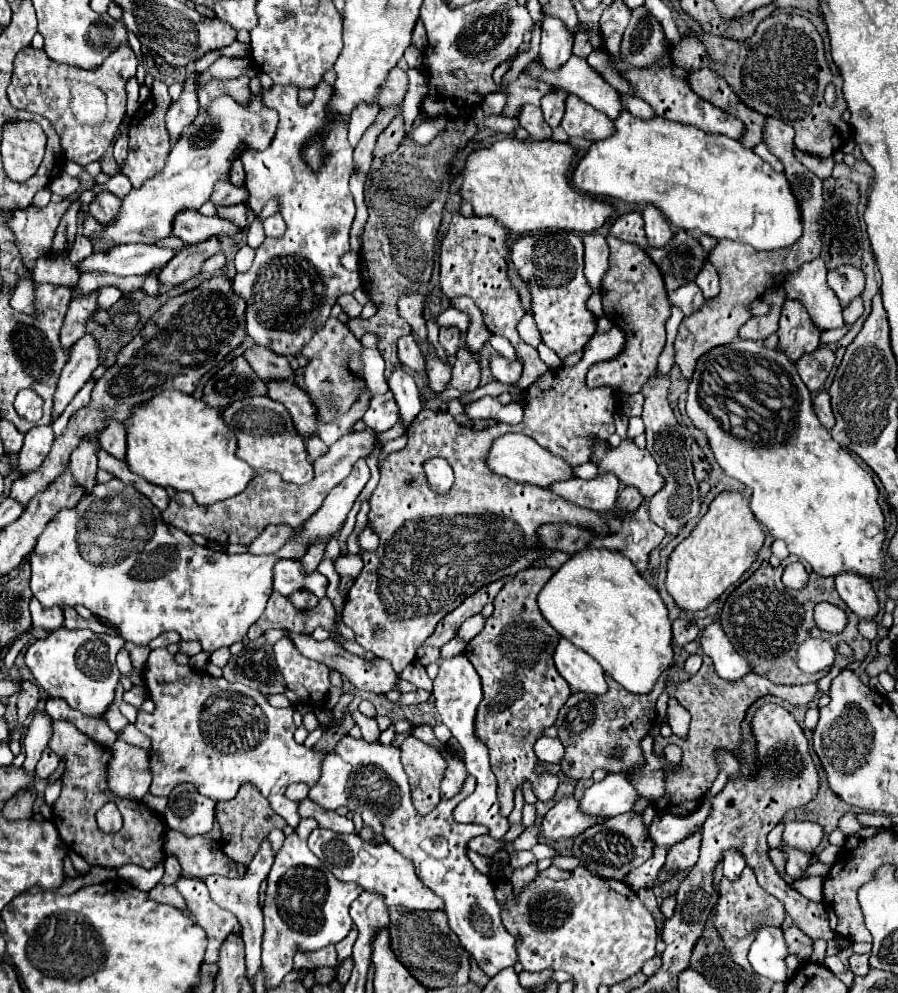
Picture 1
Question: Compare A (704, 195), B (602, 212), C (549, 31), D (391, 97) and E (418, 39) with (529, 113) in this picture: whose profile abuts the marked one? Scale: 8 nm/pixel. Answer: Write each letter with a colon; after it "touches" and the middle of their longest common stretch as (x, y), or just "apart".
A: apart
B: touches (539, 140)
C: apart
D: apart
E: apart

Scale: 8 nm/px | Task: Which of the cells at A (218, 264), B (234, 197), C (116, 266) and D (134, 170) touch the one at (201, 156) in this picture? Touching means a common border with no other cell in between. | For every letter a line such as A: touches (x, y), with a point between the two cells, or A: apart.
A: apart
B: touches (216, 183)
C: touches (134, 243)
D: touches (159, 171)

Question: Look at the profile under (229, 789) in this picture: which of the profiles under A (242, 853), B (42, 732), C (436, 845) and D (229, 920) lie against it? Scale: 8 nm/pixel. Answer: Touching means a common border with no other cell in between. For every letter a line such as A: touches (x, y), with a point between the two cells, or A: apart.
A: touches (262, 795)
B: apart
C: touches (319, 770)
D: apart

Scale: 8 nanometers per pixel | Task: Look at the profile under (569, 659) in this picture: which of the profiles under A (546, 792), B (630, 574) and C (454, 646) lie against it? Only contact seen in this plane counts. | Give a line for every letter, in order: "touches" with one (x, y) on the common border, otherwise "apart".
A: touches (557, 669)
B: touches (585, 652)
C: apart

